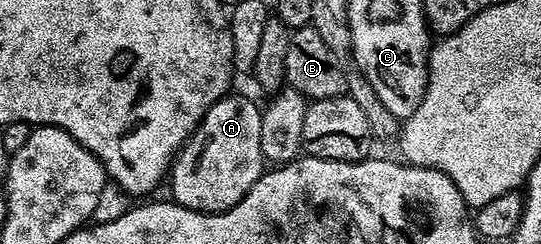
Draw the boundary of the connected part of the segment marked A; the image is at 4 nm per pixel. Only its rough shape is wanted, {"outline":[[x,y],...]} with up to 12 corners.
{"outline":[[227,94],[168,173],[173,203],[229,212],[262,177],[262,108]]}

